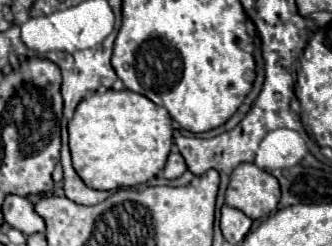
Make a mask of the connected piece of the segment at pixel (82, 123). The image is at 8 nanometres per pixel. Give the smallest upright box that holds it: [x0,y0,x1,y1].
[69,89,173,191]

